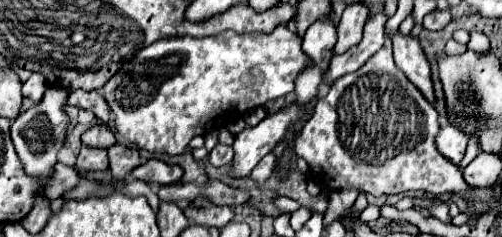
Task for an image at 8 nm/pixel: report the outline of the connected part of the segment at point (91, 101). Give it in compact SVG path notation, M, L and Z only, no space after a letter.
M75 89L69 93L67 105L75 105L81 109L89 109L97 115L99 121L109 121L111 117L111 109L107 105L107 101L103 99L103 95L99 91L83 91L83 89Z

